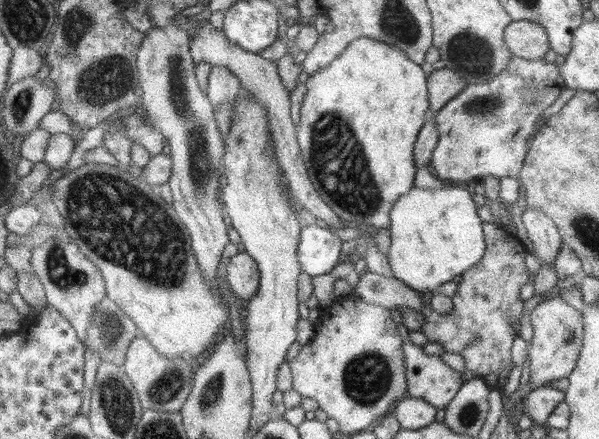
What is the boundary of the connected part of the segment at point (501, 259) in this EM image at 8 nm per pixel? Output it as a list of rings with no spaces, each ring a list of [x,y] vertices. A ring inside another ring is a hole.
[[[499,222],[485,223],[482,229],[486,250],[479,263],[472,265],[462,274],[463,280],[457,284],[457,293],[452,297],[453,311],[450,314],[440,314],[425,305],[421,309],[425,316],[421,332],[429,342],[439,343],[444,351],[458,353],[465,359],[465,370],[472,371],[477,377],[483,378],[490,389],[496,389],[504,395],[504,387],[512,371],[511,348],[514,339],[520,335],[522,318],[524,317],[524,301],[519,296],[521,287],[532,281],[531,273],[525,266],[524,257],[528,253],[524,244],[517,242],[513,235],[502,228]]]

